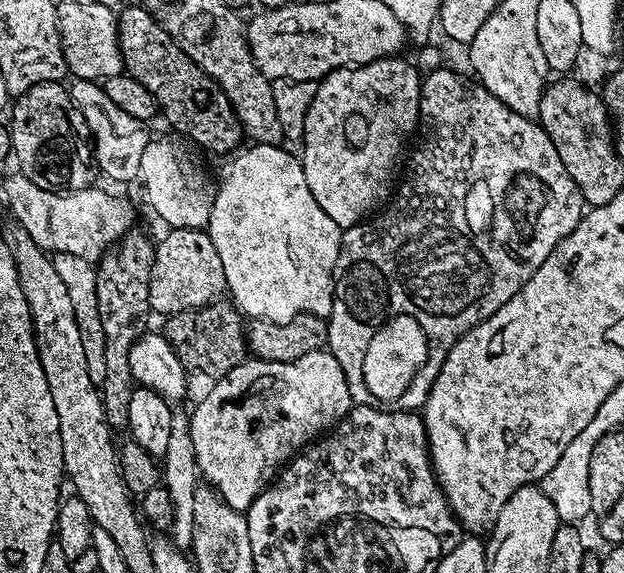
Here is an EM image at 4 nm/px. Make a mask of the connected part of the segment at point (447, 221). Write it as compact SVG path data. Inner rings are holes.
M439 68L429 71L421 79L422 98L418 102L418 125L416 130L419 135L422 133L422 139L418 142L418 151L414 154L414 163L410 166L410 175L403 182L401 179L396 193L389 199L388 205L381 213L374 216L379 216L379 218L371 217L369 220L363 220L342 230L342 243L334 269L334 303L326 323L328 328L326 340L330 353L336 356L340 368L344 368L344 380L348 380L348 392L355 403L364 398L364 386L356 378L356 374L358 374L356 356L364 356L364 350L366 348L370 350L370 344L392 346L400 354L400 348L396 346L398 344L398 340L396 340L398 338L398 334L396 334L398 332L398 328L396 328L398 320L396 318L410 318L410 320L414 320L414 324L422 332L424 354L420 356L422 360L418 360L418 370L414 370L416 378L414 378L408 394L398 402L398 406L407 412L421 411L425 407L432 384L436 380L448 352L473 326L478 326L484 320L491 318L501 306L508 304L508 300L512 300L512 296L516 296L516 292L520 292L520 288L524 288L524 284L528 284L528 280L534 275L536 268L540 268L540 264L544 264L544 260L548 260L552 248L556 248L556 244L560 244L560 240L564 240L564 236L568 236L574 231L576 224L580 224L584 213L580 188L576 188L572 176L568 176L568 168L564 168L564 160L560 160L560 152L556 152L556 144L552 144L546 129L537 121L524 115L518 115L512 108L506 107L492 92L486 90L478 80L469 82L464 75L446 69ZM486 174L510 174L510 214L498 207L498 198L494 195L494 190L490 187Z

